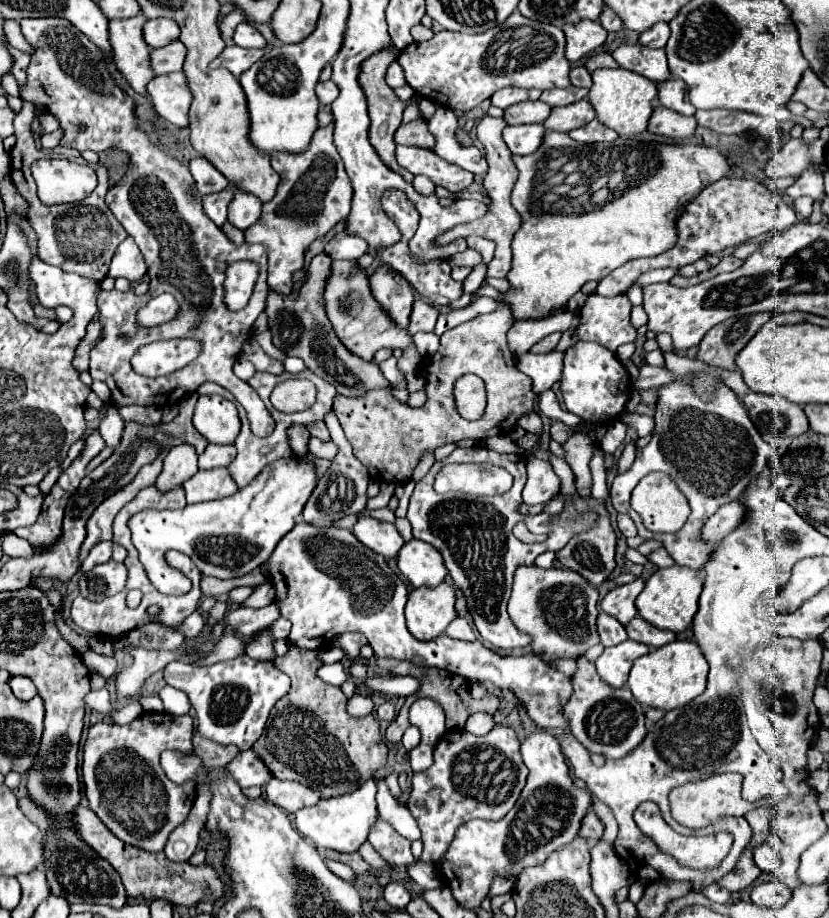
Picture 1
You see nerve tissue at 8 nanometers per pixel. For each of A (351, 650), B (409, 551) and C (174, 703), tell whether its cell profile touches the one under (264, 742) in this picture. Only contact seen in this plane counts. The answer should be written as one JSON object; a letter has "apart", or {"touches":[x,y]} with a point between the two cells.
{"A":"apart","B":"apart","C":"apart"}

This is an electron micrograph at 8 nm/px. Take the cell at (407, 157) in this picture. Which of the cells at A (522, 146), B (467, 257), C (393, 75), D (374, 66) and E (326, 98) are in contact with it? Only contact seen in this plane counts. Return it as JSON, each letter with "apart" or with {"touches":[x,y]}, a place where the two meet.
{"A":"apart","B":"apart","C":"apart","D":{"touches":[394,155]},"E":"apart"}

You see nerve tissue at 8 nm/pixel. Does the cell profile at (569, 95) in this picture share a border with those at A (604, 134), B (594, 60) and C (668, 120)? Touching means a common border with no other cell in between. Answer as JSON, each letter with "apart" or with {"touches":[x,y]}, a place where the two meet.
{"A":"apart","B":"apart","C":"apart"}

